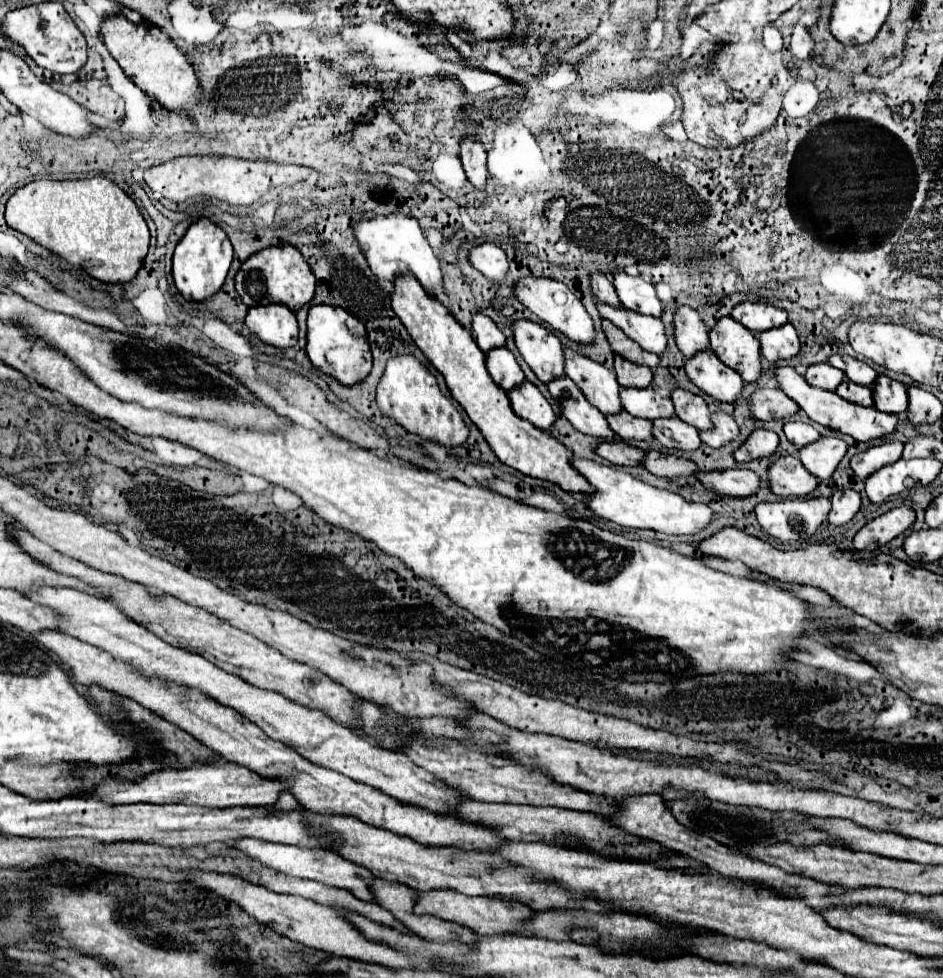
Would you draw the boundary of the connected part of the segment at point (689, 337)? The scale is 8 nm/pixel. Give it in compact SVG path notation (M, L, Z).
M687 305L677 307L671 323L677 347L685 357L693 357L697 351L709 347L709 329L705 327L695 309Z

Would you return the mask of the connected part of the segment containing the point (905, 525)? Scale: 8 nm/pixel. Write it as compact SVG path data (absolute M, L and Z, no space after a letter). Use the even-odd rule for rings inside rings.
M895 507L877 519L869 521L865 527L861 527L855 535L855 549L857 551L875 551L877 547L889 543L897 535L901 535L905 529L909 529L915 521L915 511L911 507Z

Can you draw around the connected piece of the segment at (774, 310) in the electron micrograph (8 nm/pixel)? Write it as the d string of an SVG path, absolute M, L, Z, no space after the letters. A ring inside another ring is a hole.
M743 301L743 303L735 305L731 311L731 317L753 333L761 333L761 331L787 323L785 309L767 305L767 303L753 303L753 301Z

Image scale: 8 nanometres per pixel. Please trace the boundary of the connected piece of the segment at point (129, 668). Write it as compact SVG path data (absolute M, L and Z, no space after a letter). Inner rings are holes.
M43 631L43 633L35 633L33 637L45 649L59 655L61 663L65 663L65 667L71 671L71 677L77 683L85 687L101 685L111 693L129 697L141 703L151 713L157 713L159 717L165 717L165 721L185 729L197 741L205 743L209 749L223 755L227 761L255 769L259 775L265 775L265 777L277 777L277 781L289 785L289 791L295 795L295 799L313 813L341 813L345 817L357 817L367 825L405 835L415 843L431 845L431 847L461 845L463 849L481 851L481 849L497 849L497 845L505 841L505 837L497 837L497 833L493 833L491 829L481 829L481 825L469 825L469 821L457 821L457 817L437 817L427 809L401 805L401 801L369 785L357 783L341 773L333 773L325 767L313 765L311 761L303 759L297 751L289 749L281 741L269 739L255 723L241 717L235 709L217 705L213 697L205 697L205 693L197 693L197 689L177 689L177 685L169 685L169 681L157 681L155 677L145 677L141 669L133 669L133 665L125 665L125 661L117 661L117 657L113 657L111 653L103 653L103 649L97 649L93 645L85 645L83 641L77 641L67 633Z

